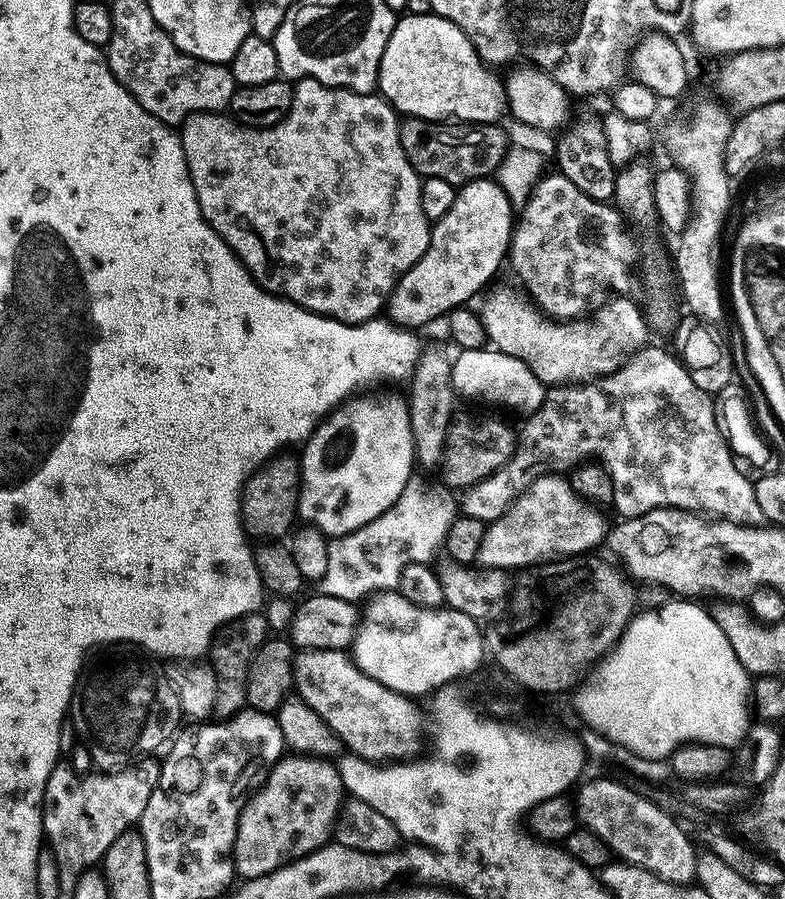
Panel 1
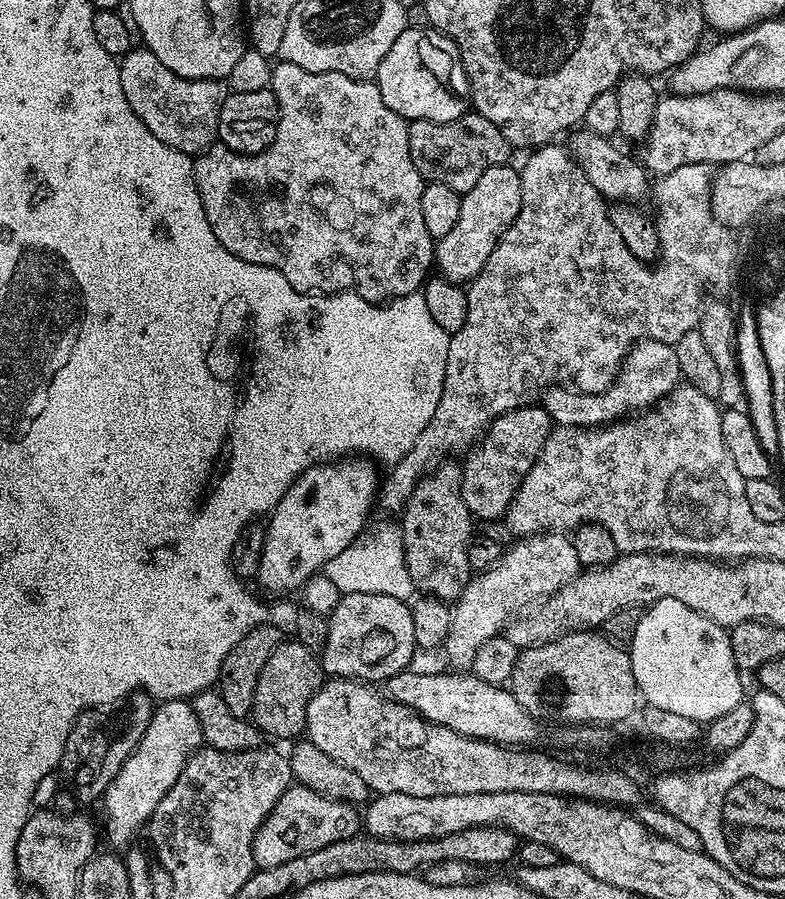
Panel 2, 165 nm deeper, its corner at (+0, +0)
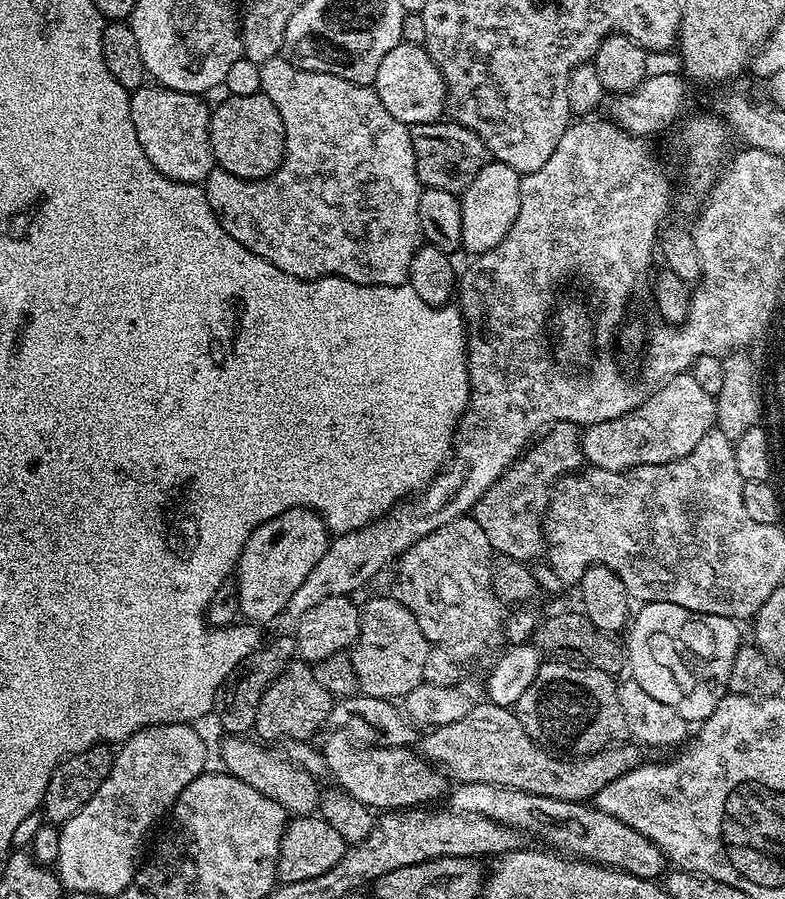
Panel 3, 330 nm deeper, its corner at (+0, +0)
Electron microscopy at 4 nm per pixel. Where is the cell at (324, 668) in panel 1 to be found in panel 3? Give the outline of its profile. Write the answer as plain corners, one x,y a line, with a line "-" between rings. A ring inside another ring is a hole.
336,730
331,734
333,736
322,744
328,771
332,778
336,778
335,783
343,791
351,794
368,808
373,810
415,808
427,805
432,802
428,800
436,800
444,791
444,795
449,791
449,777
441,769
429,764
423,755
415,751
412,753
408,746
387,748
372,746
367,750
361,750
345,733

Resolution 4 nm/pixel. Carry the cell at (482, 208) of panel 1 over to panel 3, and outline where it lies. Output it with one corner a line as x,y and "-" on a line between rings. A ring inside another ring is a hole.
492,160
478,170
478,178
470,182
470,186
460,196
462,210
462,248
463,251
479,254
486,250
494,250
506,234
510,234
510,226
514,226
514,218
518,218
520,205
521,173
515,172
500,160

